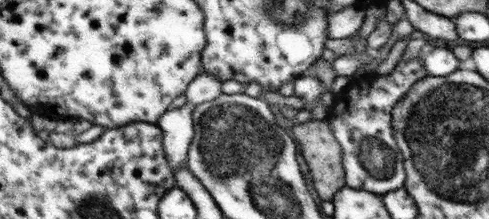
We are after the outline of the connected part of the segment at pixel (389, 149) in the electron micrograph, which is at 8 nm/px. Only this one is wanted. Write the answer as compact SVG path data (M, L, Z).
M419 57L399 61L388 75L375 76L371 81L355 78L341 91L330 97L329 113L325 118L330 132L342 148L342 167L347 187L355 187L379 195L405 186L405 160L396 146L391 131L391 108L415 83L427 77Z

